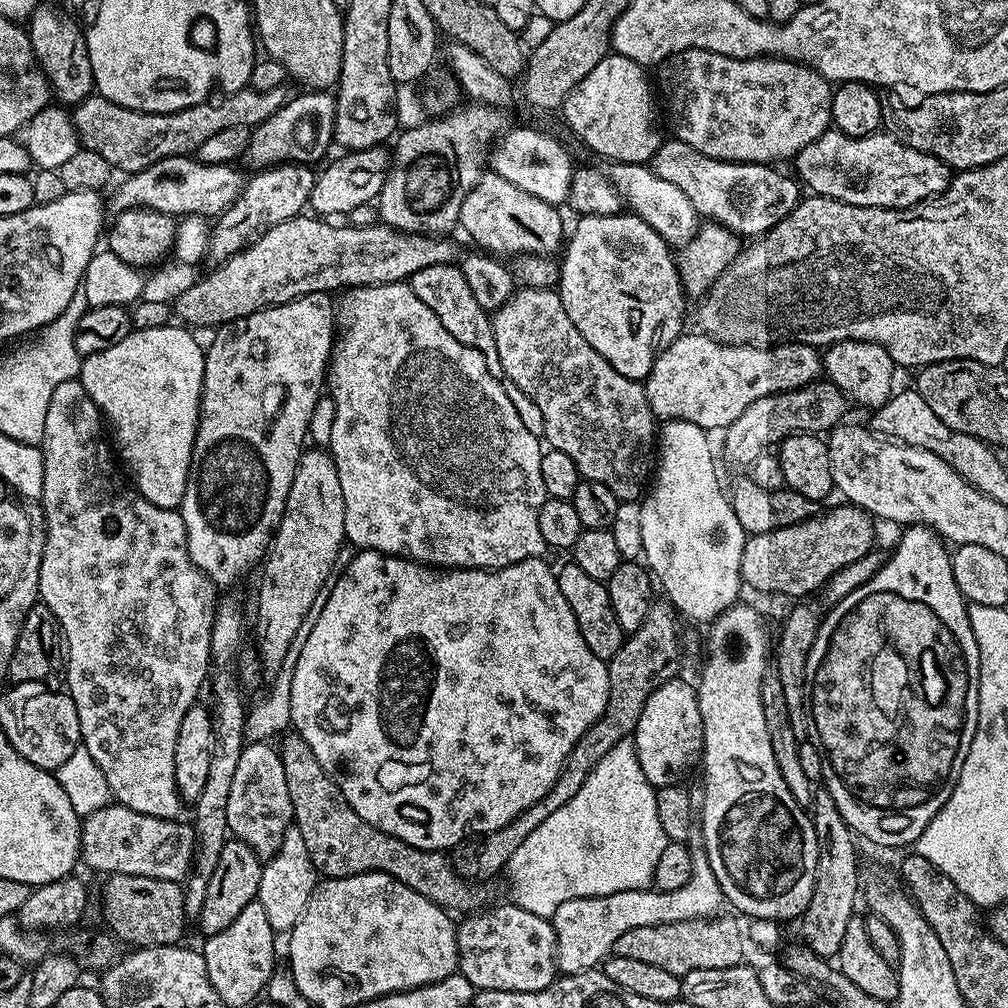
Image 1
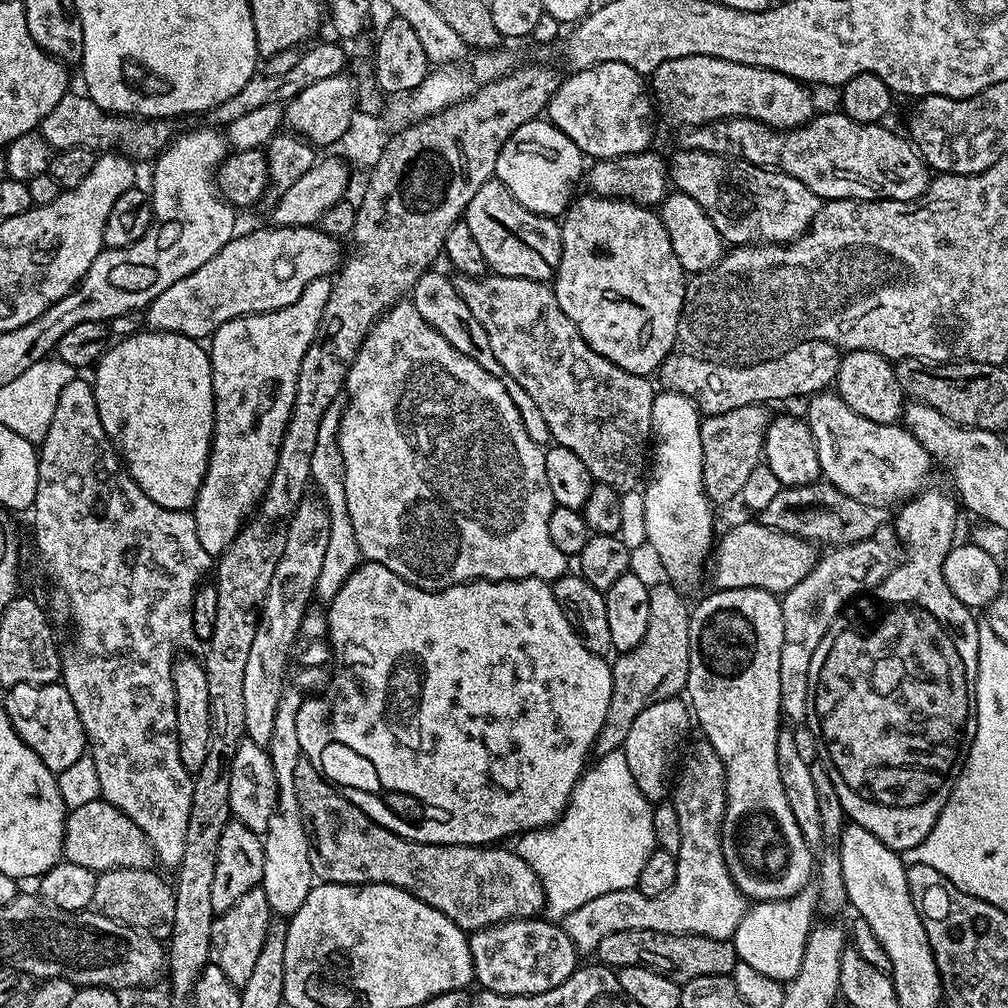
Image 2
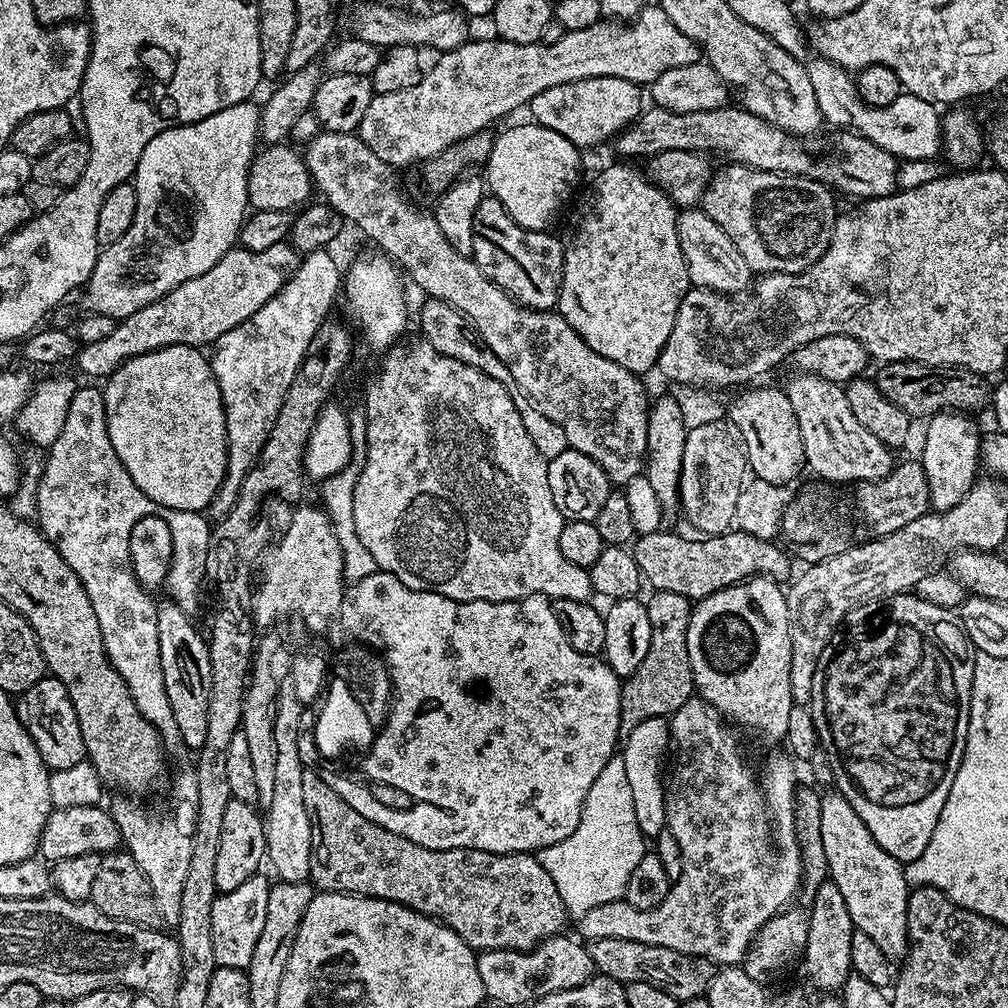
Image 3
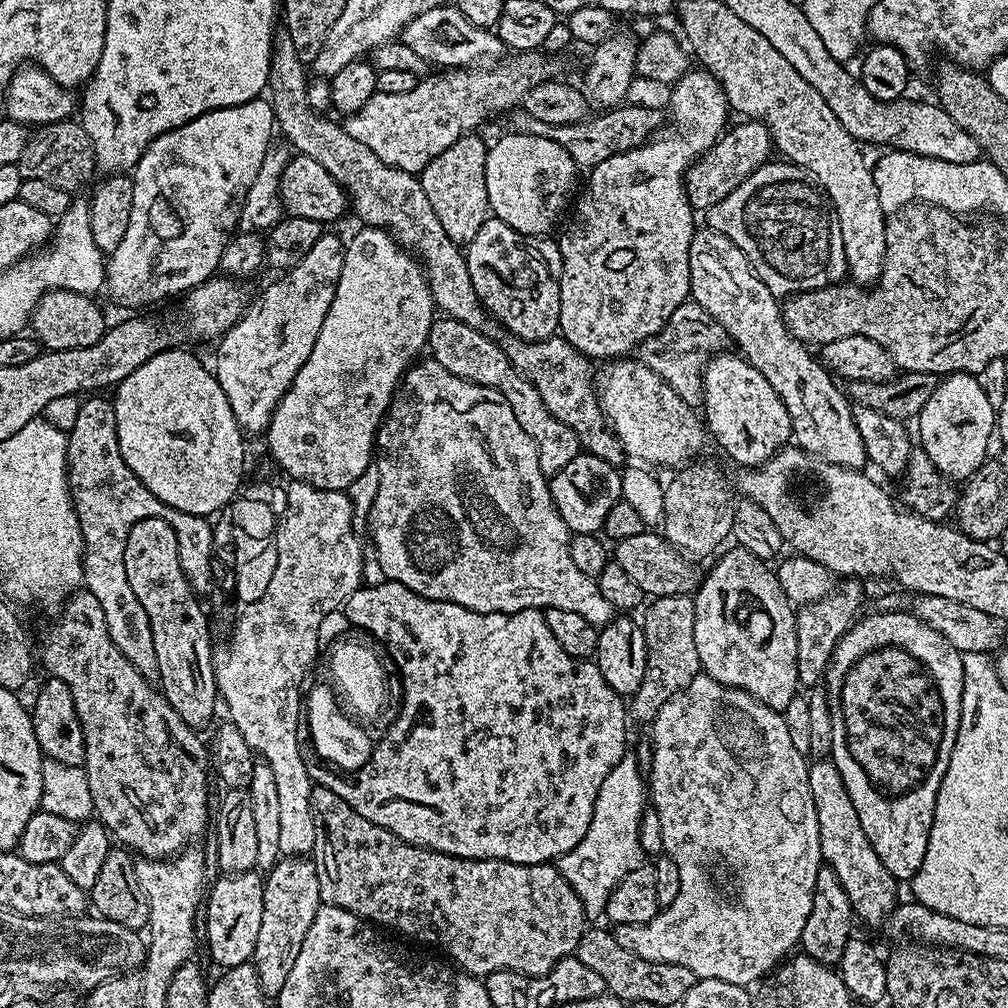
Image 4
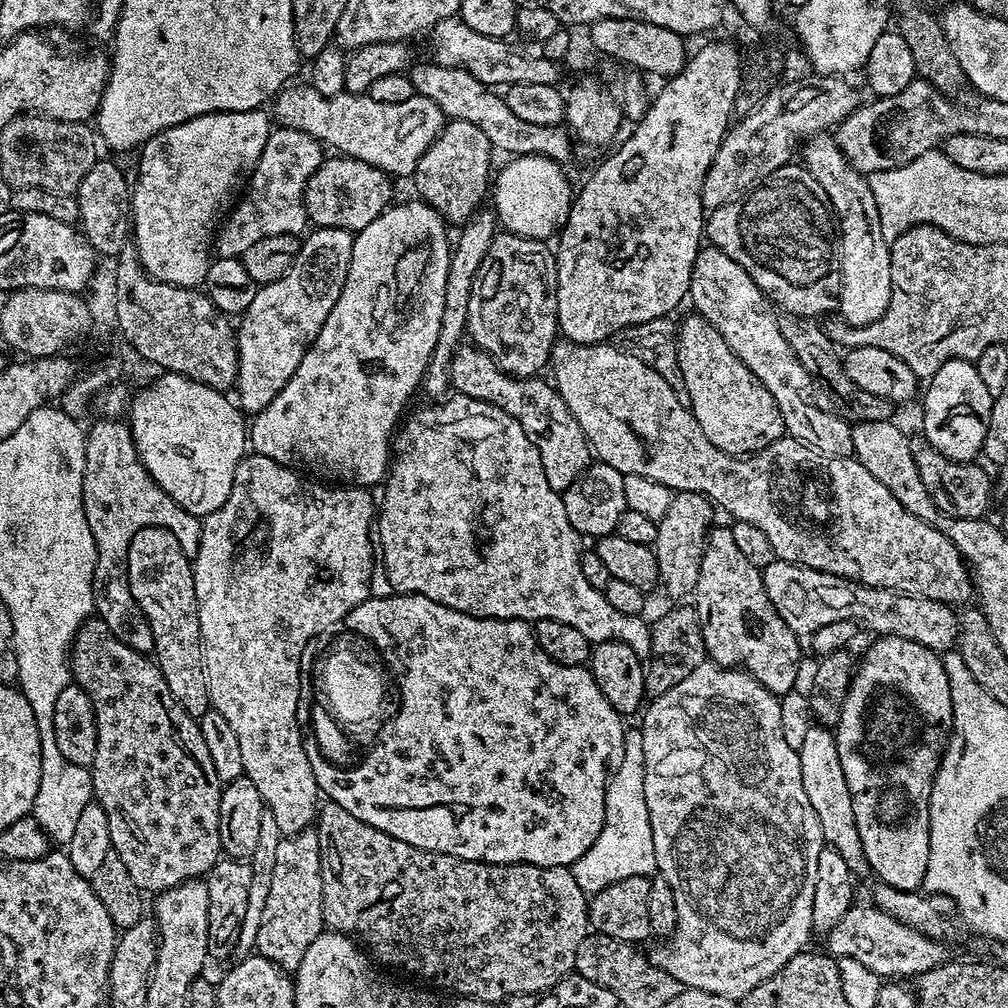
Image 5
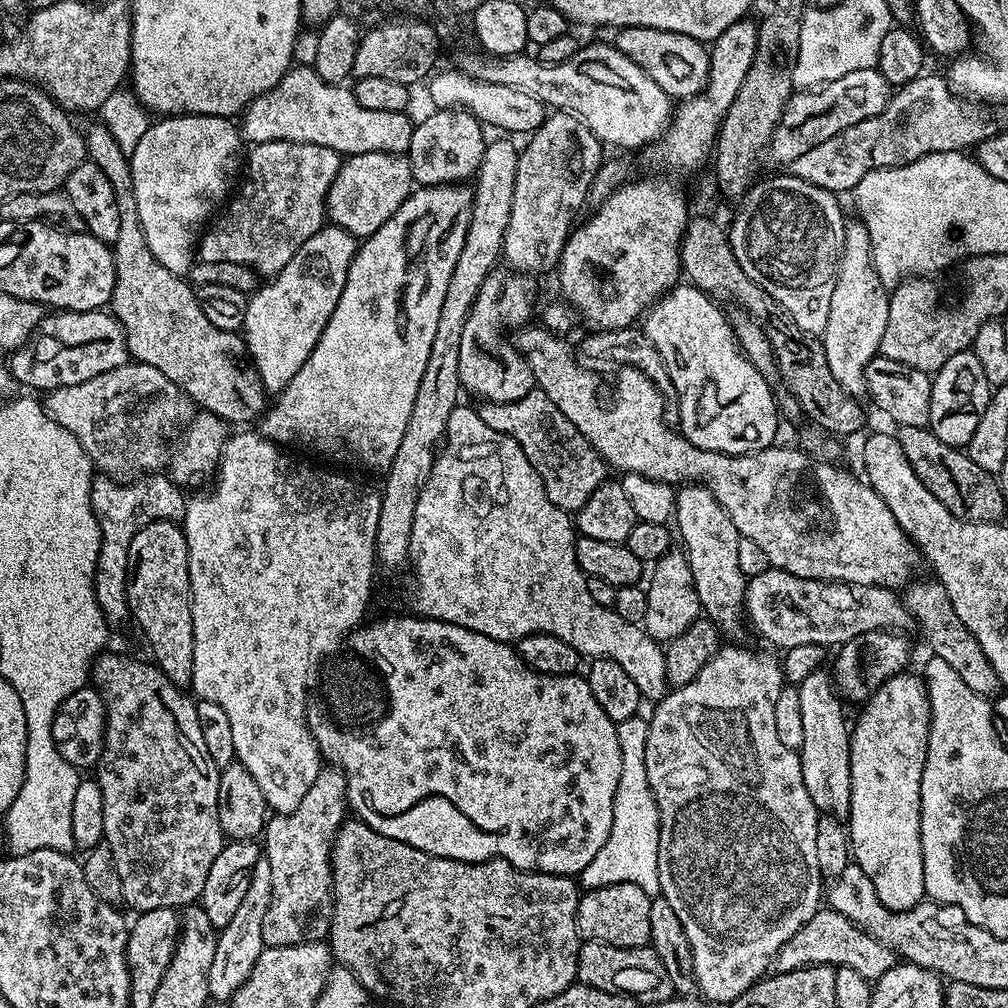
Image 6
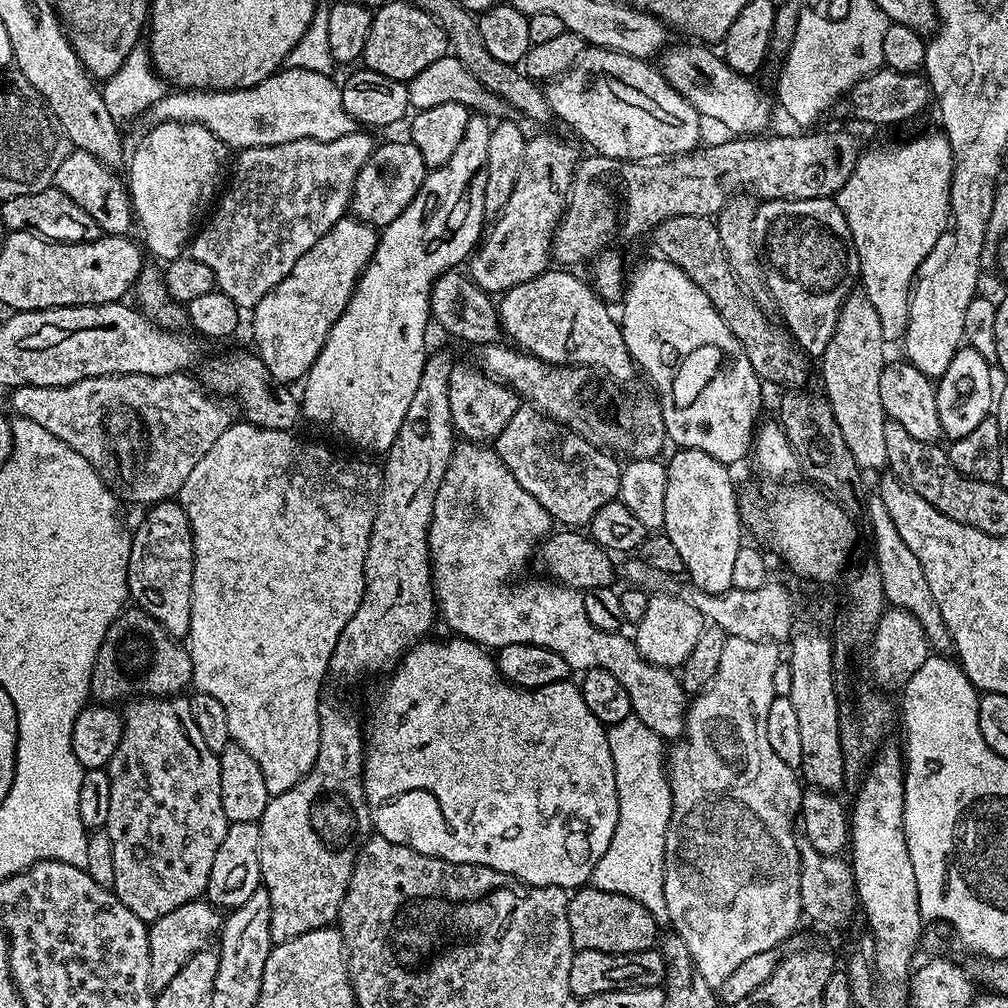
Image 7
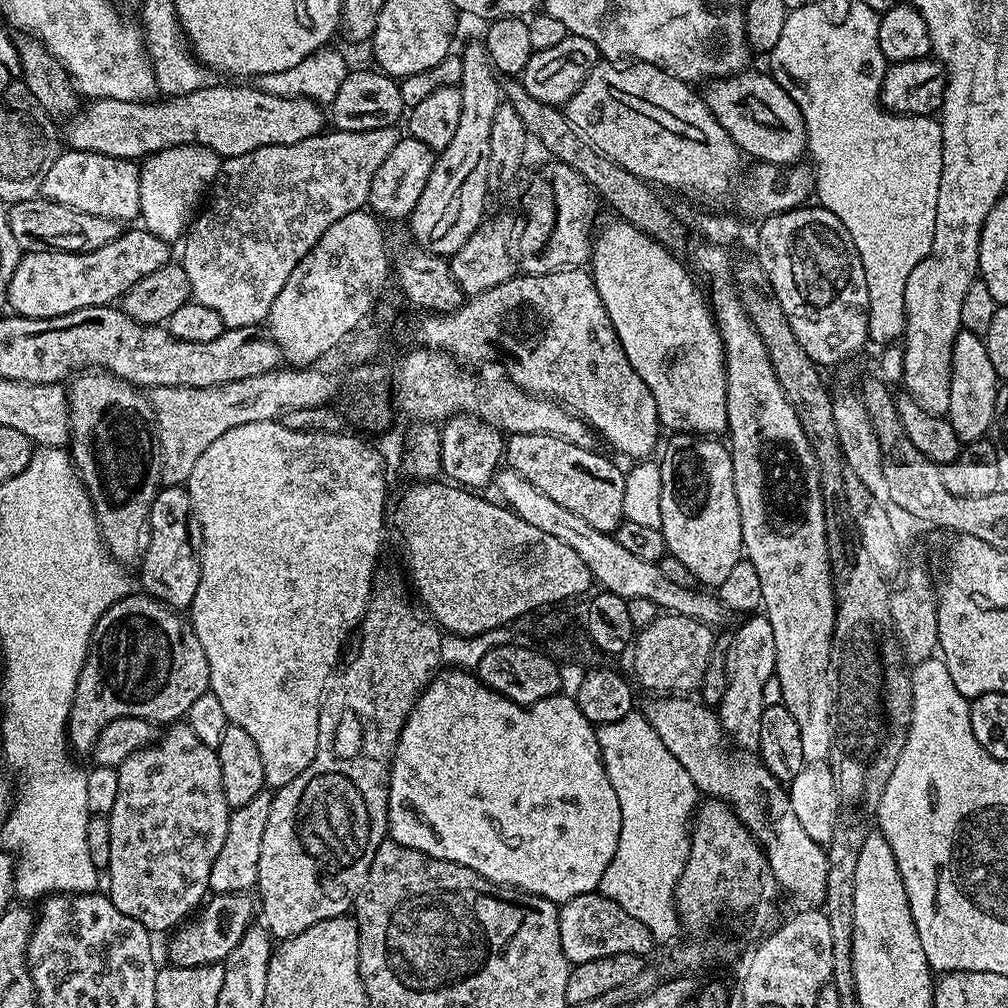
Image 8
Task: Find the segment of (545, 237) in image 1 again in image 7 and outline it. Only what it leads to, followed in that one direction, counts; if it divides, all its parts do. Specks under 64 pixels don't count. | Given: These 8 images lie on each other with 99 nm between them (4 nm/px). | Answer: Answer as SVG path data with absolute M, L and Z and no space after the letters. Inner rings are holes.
M460 363L453 367L448 387L452 426L455 435L465 441L492 442L502 432L506 422L510 422L510 418L514 418L514 414L522 406L522 400L507 383L499 384L496 381L499 379L493 378L481 371L479 367L477 368L467 368L466 365Z

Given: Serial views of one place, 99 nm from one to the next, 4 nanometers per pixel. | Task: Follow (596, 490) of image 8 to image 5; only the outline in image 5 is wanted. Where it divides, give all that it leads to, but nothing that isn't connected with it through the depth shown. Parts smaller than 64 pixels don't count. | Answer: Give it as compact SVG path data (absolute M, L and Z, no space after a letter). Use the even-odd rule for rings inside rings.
M471 342L461 343L453 354L448 378L459 395L478 398L478 402L490 402L519 422L522 430L526 430L526 438L534 442L538 458L542 458L542 470L546 470L546 482L550 482L555 492L564 493L593 463L594 453L582 426L547 379L511 376L496 365L494 358Z

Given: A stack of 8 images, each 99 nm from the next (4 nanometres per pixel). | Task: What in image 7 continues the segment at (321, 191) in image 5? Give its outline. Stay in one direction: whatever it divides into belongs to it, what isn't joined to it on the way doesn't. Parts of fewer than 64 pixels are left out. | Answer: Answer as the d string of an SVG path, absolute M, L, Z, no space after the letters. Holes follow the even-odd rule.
M410 142L404 144L384 144L373 147L372 157L362 166L358 178L354 182L350 212L355 219L370 224L377 230L382 230L394 218L414 202L414 194L422 186L426 175L424 159L418 150Z

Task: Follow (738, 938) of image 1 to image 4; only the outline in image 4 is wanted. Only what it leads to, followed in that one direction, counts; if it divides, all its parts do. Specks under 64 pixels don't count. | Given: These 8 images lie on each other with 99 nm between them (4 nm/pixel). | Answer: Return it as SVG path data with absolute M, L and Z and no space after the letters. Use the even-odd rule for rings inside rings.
M600 926L585 927L582 938L578 942L574 955L585 966L590 966L606 982L608 992L625 1002L658 1002L662 1006L679 1005L683 1001L686 990L694 986L697 976L686 966L646 962L646 958L638 958L638 954L630 954L630 950L618 946L615 935Z

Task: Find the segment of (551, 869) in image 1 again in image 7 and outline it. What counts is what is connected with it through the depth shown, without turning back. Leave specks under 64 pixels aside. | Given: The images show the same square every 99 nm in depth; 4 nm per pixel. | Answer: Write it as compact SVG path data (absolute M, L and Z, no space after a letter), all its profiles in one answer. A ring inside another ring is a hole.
M637 716L622 718L608 728L610 758L614 762L614 782L618 794L618 826L614 838L598 866L594 866L591 887L626 894L634 902L642 902L657 925L669 923L664 893L664 851L666 830L672 813L672 791L666 771L666 744L646 722Z

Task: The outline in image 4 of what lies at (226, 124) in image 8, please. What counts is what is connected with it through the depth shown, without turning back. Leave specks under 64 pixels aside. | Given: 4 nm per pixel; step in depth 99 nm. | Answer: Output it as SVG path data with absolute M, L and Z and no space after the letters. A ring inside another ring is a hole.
M539 51L522 52L509 55L491 66L473 66L470 68L453 68L451 70L440 70L435 74L429 74L417 79L414 90L407 94L382 94L375 92L352 116L343 121L344 129L352 140L362 142L362 146L370 146L382 162L394 166L398 170L418 174L429 164L434 157L442 154L446 146L454 146L460 136L466 136L477 131L476 128L487 116L495 112L504 112L521 103L529 90L542 82L553 79L557 75L556 68L548 60L547 55Z

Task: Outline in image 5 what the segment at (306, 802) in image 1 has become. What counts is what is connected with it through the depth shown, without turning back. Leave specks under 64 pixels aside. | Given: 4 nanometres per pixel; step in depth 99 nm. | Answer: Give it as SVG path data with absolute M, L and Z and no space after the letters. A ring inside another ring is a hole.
M331 802L319 805L314 821L314 830L320 843L320 865L322 866L322 910L324 923L331 931L351 934L361 941L369 940L367 951L373 961L385 964L388 968L401 968L420 980L429 980L440 988L449 988L449 993L469 1000L490 1002L494 1006L503 1005L509 996L542 993L553 988L563 976L574 969L574 954L578 954L578 946L582 938L590 931L588 923L589 897L574 882L571 867L550 866L543 868L537 864L486 864L483 860L463 860L450 854L422 850L418 846L410 846L410 842L402 842L366 822L362 818L354 818L350 810L342 810L342 806Z

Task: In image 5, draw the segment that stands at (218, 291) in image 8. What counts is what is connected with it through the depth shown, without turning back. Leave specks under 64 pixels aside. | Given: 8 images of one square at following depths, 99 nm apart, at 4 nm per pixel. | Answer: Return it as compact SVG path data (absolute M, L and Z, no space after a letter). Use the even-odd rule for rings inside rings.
M283 126L273 127L255 168L247 177L244 197L243 192L239 197L240 205L238 200L219 229L218 239L214 244L215 251L220 256L240 258L246 249L262 238L274 238L274 234L295 236L303 233L310 224L304 205L306 182L325 158L325 149L310 134Z

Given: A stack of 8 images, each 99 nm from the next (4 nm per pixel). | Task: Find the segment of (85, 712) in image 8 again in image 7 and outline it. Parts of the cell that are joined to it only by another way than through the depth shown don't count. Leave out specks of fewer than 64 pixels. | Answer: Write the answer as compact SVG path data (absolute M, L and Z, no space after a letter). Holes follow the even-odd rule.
M132 606L127 610L120 613L116 620L110 626L110 630L106 630L106 638L102 642L102 646L98 650L98 658L94 662L94 670L92 671L92 691L90 693L91 699L93 701L106 704L109 706L119 705L119 700L124 700L123 702L131 701L133 698L139 698L141 696L154 696L157 698L167 698L174 696L185 691L184 687L189 687L192 684L192 659L188 653L187 647L177 637L169 634L165 628L160 625L154 618L150 618L143 612L141 608Z

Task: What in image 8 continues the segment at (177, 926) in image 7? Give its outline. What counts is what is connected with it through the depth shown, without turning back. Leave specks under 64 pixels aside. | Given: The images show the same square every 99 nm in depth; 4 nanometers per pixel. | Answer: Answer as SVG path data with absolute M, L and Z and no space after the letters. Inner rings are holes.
M221 892L213 895L195 913L194 918L171 933L172 941L168 944L168 956L172 960L169 961L178 968L224 962L231 951L238 946L238 942L242 942L248 928L254 924L252 908L254 912L254 900L251 895L238 892Z

